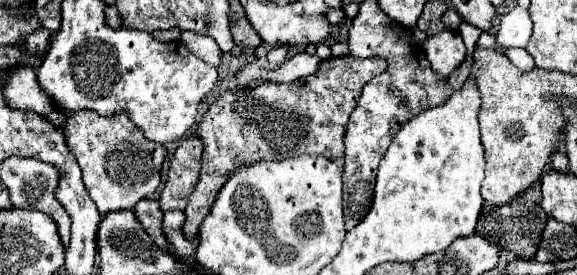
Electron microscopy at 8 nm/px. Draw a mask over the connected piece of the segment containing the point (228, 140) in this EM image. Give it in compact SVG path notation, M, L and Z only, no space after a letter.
M335 58L323 60L319 70L307 78L289 84L263 82L257 88L225 92L205 112L197 136L203 140L203 168L199 182L189 196L183 222L183 234L195 236L201 220L207 216L219 188L239 162L283 160L299 154L317 154L329 160L343 158L345 128L351 112L361 98L363 86L387 68L383 58Z

